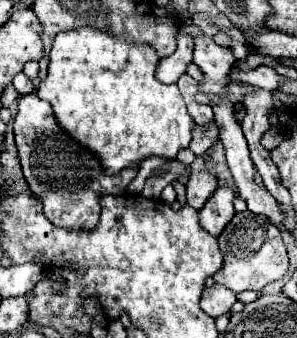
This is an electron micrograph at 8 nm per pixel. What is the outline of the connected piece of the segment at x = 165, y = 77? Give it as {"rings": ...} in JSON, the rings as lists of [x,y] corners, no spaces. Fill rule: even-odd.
{"rings":[[[179,32],[177,40],[179,48],[175,50],[175,54],[161,58],[159,66],[155,68],[155,78],[159,78],[159,82],[163,84],[177,84],[177,80],[185,74],[187,66],[193,62],[193,38]]]}

